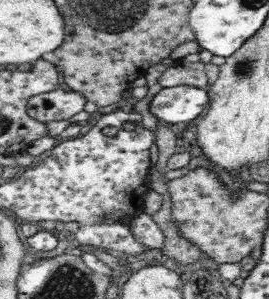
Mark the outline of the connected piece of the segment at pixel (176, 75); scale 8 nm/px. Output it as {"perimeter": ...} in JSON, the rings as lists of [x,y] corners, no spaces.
{"perimeter":[[[179,62],[161,73],[157,83],[159,87],[177,87],[177,85],[186,85],[187,87],[198,87],[206,89],[208,87],[207,75],[205,74],[205,63]]]}

